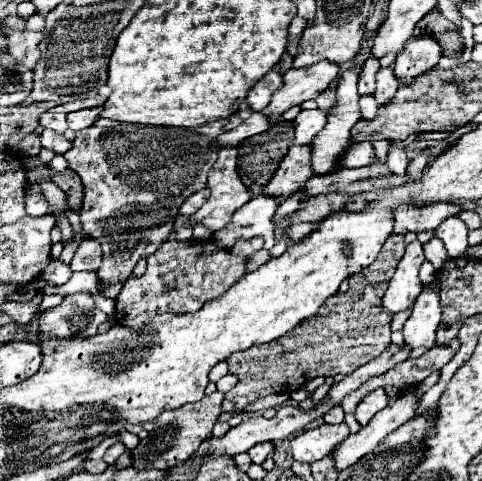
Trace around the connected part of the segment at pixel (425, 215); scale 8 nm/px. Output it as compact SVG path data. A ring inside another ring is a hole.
M437 203L437 205L429 205L423 209L411 207L411 205L403 205L395 209L395 227L393 233L423 233L423 231L435 231L443 219L461 213L463 207L455 205L455 203Z

